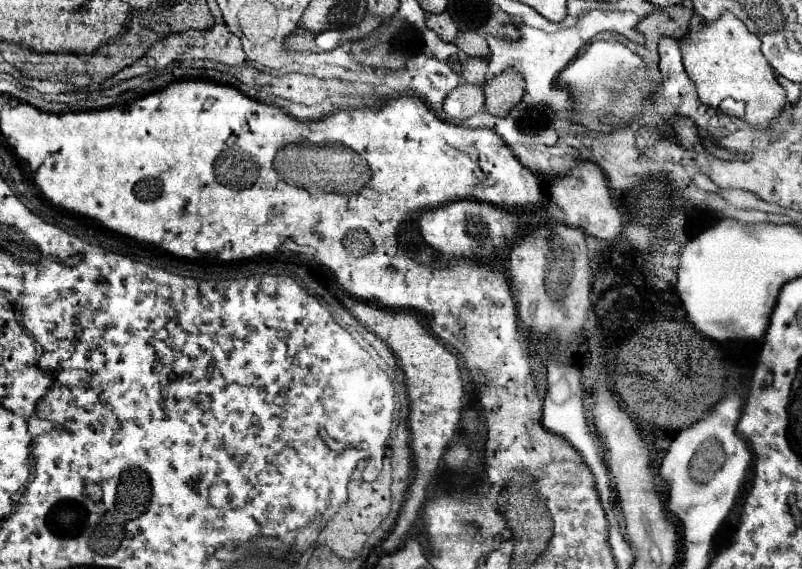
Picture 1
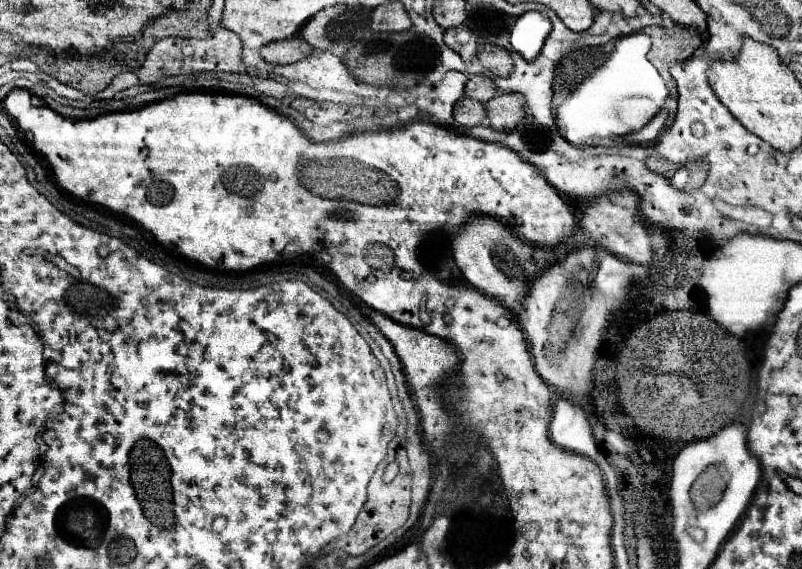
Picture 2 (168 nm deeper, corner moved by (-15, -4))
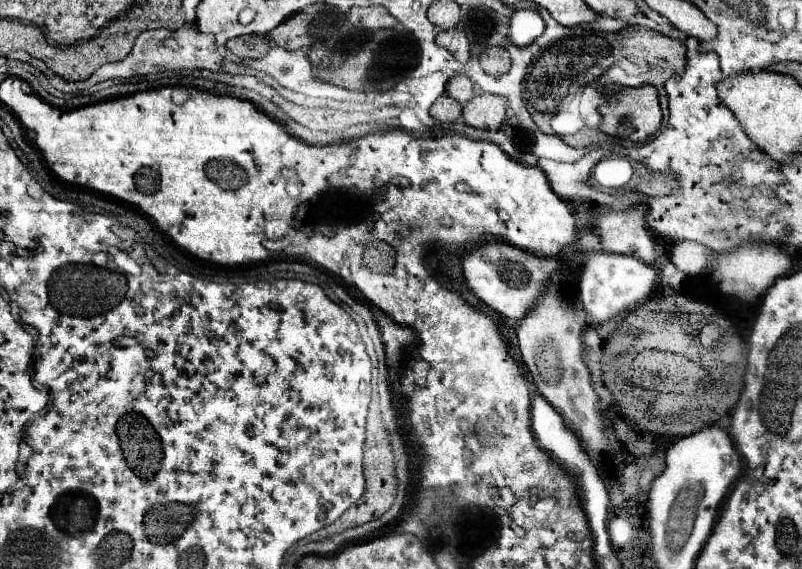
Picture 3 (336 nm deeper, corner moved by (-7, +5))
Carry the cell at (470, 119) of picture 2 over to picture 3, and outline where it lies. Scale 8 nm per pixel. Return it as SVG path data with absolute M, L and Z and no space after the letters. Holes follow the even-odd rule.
M443 94L433 102L429 114L437 122L457 122L461 118L461 104L457 100L449 98L447 94Z

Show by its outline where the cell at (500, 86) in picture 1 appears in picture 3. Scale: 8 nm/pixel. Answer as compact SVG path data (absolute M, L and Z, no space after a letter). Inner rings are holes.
M481 94L463 106L463 120L467 126L481 130L499 130L505 118L507 98L495 94Z

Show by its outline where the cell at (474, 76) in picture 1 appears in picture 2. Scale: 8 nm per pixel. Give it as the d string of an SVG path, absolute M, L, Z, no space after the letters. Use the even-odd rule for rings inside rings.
M475 75L465 85L465 95L469 99L477 99L481 103L487 103L495 95L495 83L487 75Z

